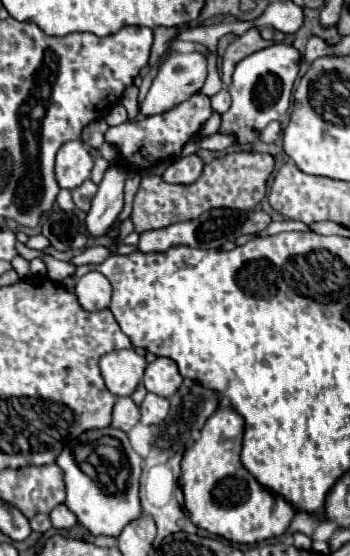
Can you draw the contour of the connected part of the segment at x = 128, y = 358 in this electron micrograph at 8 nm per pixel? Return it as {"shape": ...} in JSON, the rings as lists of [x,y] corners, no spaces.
{"shape":[[[133,348],[113,350],[99,360],[105,386],[115,396],[131,396],[143,378],[145,366],[145,358],[139,356]]]}

